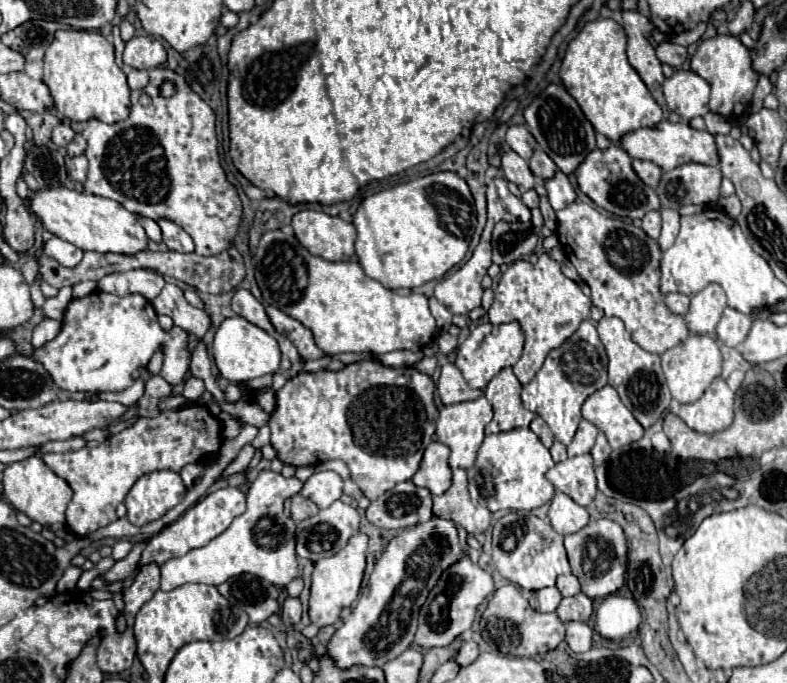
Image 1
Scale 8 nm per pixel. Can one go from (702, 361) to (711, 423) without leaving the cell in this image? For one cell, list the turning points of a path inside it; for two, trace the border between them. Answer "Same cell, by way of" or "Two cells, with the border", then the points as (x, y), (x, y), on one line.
Two cells, with the border (689, 403), (698, 401), (709, 388), (709, 385), (719, 377)

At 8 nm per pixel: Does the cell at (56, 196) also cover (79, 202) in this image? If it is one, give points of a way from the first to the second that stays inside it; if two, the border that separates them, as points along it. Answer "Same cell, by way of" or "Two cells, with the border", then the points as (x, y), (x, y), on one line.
Same cell, by way of (70, 199)

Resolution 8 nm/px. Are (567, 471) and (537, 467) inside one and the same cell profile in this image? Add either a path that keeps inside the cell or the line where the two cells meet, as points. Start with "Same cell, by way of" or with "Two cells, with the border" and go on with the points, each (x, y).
Two cells, with the border (556, 464), (552, 469), (549, 469), (549, 471), (547, 471), (546, 478), (555, 487), (557, 487), (559, 491), (563, 491), (563, 493)

